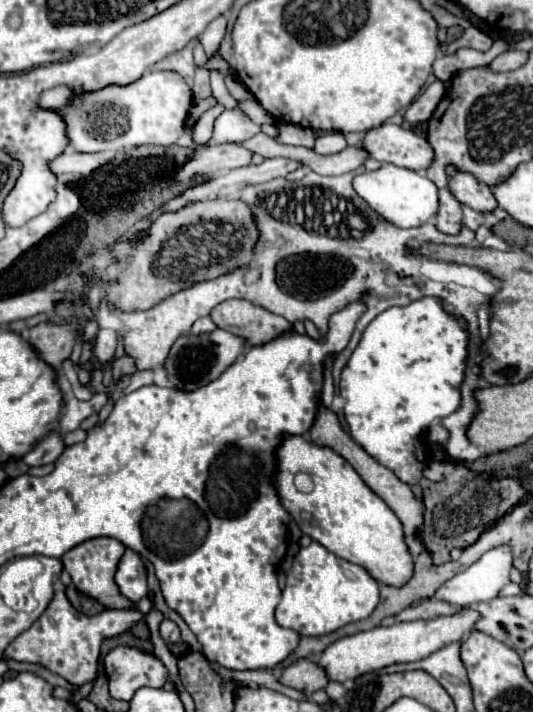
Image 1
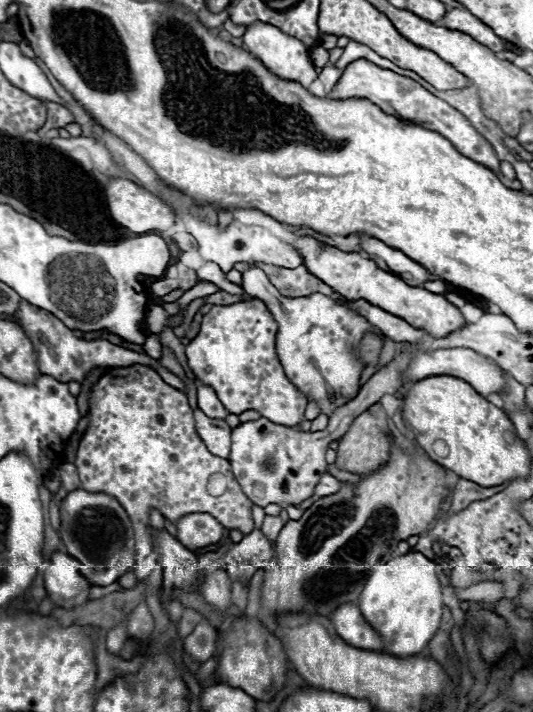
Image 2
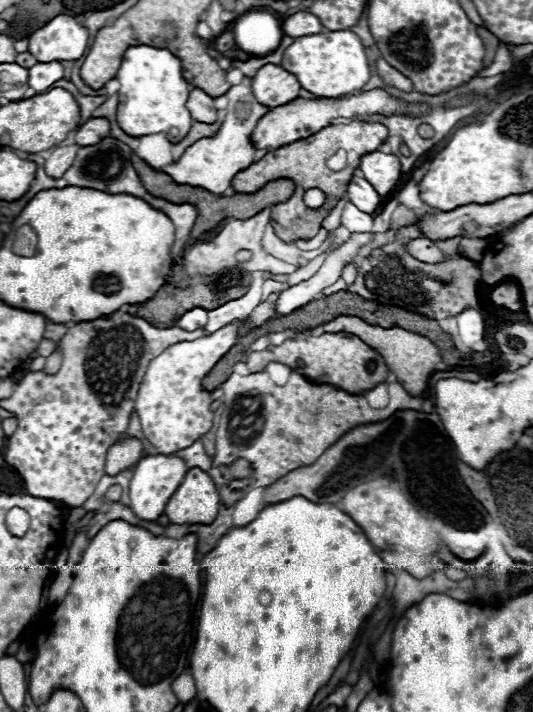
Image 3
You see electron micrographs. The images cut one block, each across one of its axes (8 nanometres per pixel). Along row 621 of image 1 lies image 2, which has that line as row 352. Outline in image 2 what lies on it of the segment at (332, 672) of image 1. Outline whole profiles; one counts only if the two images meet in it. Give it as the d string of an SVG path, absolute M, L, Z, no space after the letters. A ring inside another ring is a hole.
M454 348L454 350L432 350L432 352L414 352L414 358L410 362L410 370L406 372L406 382L418 382L428 376L454 376L464 382L468 382L474 390L478 390L482 396L488 394L502 394L506 388L506 378L500 366L490 362L486 356L470 350L470 348Z

